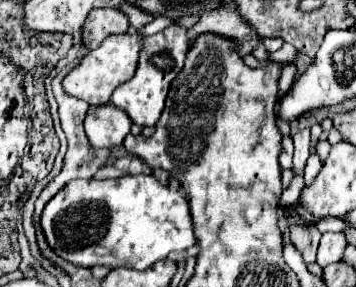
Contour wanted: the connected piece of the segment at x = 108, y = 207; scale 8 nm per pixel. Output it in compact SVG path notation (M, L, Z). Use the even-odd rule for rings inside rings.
M151 172L137 176L121 176L113 180L71 180L61 192L51 198L41 216L41 228L57 256L89 268L101 264L111 268L127 266L135 270L145 270L157 260L165 260L169 252L183 252L195 246L197 238L191 226L193 222L187 198L181 196L181 190L173 190L171 186L161 184Z

